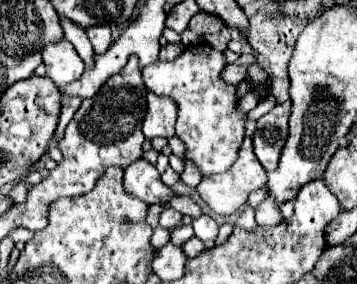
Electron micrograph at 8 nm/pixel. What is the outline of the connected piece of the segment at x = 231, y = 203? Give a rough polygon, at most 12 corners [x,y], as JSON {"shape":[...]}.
{"shape":[[245,137],[237,163],[203,177],[197,191],[231,215],[267,185],[267,171]]}

